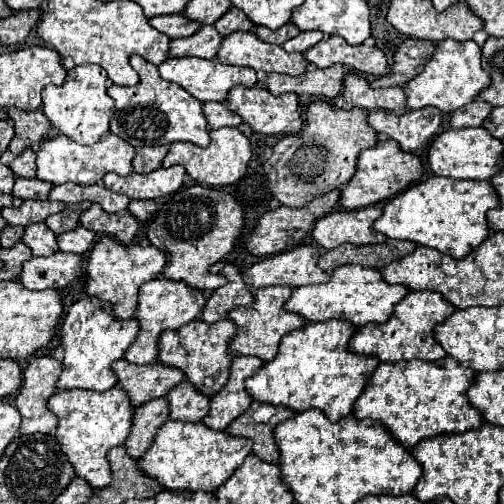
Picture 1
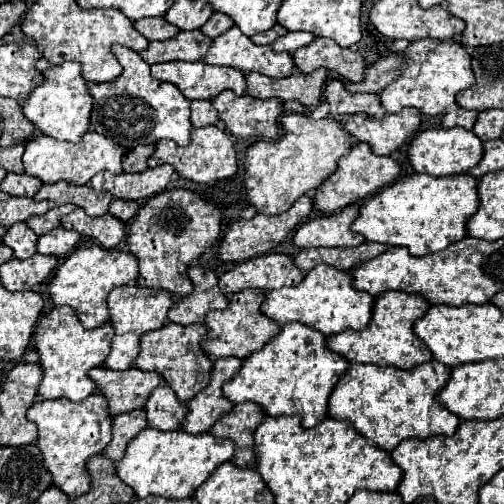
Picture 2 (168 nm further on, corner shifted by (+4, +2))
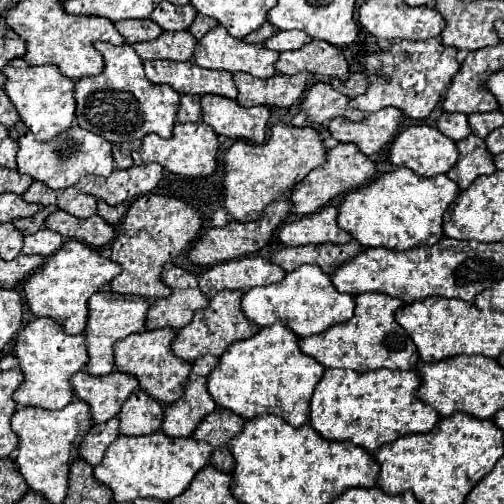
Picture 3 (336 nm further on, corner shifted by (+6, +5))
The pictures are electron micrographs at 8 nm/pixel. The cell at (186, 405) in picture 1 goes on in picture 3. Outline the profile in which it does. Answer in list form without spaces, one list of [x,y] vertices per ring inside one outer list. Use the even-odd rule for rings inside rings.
[[[136,390],[132,398],[128,398],[118,414],[120,432],[128,436],[152,434],[160,430],[164,420],[164,404],[156,402],[152,396],[144,394],[144,390]]]

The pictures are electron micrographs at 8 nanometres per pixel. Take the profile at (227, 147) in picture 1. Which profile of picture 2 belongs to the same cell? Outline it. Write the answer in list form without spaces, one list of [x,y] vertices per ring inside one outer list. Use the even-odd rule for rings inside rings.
[[[218,127],[192,129],[190,145],[186,145],[186,147],[178,147],[174,141],[168,141],[168,139],[158,141],[156,151],[148,157],[148,167],[158,167],[162,163],[172,165],[182,177],[186,177],[190,181],[196,181],[196,183],[214,183],[218,179],[232,177],[238,169],[234,145],[228,139],[228,135]]]

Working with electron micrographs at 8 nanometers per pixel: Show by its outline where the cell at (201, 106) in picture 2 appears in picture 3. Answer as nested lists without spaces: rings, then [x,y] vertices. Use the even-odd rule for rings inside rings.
[[[182,96],[178,122],[198,122],[200,120],[200,96]]]

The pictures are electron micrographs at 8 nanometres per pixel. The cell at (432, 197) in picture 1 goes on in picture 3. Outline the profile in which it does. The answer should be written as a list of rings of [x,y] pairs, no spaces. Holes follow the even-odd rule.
[[[396,168],[348,192],[338,208],[338,222],[340,228],[350,232],[362,246],[382,246],[390,250],[432,246],[444,236],[444,214],[458,196],[460,188],[446,174],[428,178],[408,168]]]

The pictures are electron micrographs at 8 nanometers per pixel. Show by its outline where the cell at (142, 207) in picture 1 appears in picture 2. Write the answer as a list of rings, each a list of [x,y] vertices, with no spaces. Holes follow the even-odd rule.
[[[114,199],[108,207],[108,213],[114,215],[116,219],[120,219],[122,223],[128,223],[138,211],[138,203],[136,201],[122,201],[122,199]]]

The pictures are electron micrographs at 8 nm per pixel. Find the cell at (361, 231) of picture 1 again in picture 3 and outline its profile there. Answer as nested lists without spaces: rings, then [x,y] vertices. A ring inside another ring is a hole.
[[[326,206],[320,212],[302,216],[294,222],[288,222],[280,228],[280,240],[286,246],[304,246],[304,244],[346,244],[352,236],[338,226],[338,208]]]

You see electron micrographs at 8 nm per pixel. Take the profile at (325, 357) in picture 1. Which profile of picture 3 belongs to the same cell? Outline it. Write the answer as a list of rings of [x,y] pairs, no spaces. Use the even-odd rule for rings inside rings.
[[[276,322],[274,326],[266,326],[260,328],[256,336],[248,338],[248,340],[238,340],[234,342],[226,352],[220,356],[218,366],[214,368],[214,372],[208,376],[208,392],[214,398],[214,402],[222,408],[228,408],[236,414],[240,414],[242,418],[250,420],[258,414],[276,414],[280,418],[284,418],[288,424],[292,426],[302,426],[308,422],[310,418],[310,398],[314,394],[316,384],[320,382],[320,378],[324,376],[324,366],[316,360],[312,360],[308,354],[304,354],[300,350],[300,338],[290,332],[288,326],[282,326],[282,322]]]

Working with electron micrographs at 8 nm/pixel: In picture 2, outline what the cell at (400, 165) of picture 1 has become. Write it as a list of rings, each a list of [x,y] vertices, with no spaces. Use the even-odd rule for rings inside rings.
[[[356,143],[352,145],[350,153],[344,155],[338,161],[336,171],[324,179],[324,183],[316,189],[314,193],[314,209],[318,209],[320,213],[332,213],[336,209],[344,209],[352,203],[356,203],[358,199],[366,199],[374,193],[378,193],[380,189],[384,189],[386,185],[394,183],[400,175],[400,165],[390,159],[390,157],[378,157],[374,153],[370,153],[370,147],[366,143]]]

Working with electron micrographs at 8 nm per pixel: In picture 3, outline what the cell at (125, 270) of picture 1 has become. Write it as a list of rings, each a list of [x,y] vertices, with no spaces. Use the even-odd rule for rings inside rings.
[[[66,240],[62,248],[46,258],[46,262],[24,282],[26,300],[36,316],[50,316],[58,320],[68,334],[82,334],[88,324],[88,298],[104,290],[120,270],[122,266],[118,266],[118,262],[104,258],[100,252],[88,248],[88,244]]]

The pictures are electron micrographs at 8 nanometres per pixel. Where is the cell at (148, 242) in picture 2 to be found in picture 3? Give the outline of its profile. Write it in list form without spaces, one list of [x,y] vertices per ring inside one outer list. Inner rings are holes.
[[[144,194],[134,200],[118,228],[112,244],[112,260],[122,266],[122,274],[112,280],[110,288],[122,294],[136,294],[148,300],[166,298],[172,290],[162,282],[160,274],[164,264],[184,254],[202,230],[202,216],[196,208],[186,204],[182,198]]]

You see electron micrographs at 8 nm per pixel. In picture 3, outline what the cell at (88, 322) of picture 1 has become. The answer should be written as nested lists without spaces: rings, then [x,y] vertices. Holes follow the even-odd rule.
[[[34,318],[26,328],[20,330],[14,354],[20,360],[20,368],[24,372],[24,382],[14,392],[14,400],[18,406],[40,406],[46,410],[60,410],[72,402],[72,386],[68,386],[68,378],[84,370],[84,366],[88,364],[84,334],[70,336],[64,334],[64,328],[60,328],[54,318]]]

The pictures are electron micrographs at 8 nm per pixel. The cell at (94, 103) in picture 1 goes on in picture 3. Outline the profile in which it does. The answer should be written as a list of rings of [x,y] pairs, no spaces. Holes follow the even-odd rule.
[[[6,66],[4,76],[8,78],[4,90],[12,100],[14,108],[18,110],[22,122],[32,130],[36,140],[48,142],[56,134],[68,130],[74,122],[76,100],[74,100],[74,80],[60,74],[58,66],[28,66],[28,68],[14,68]]]

